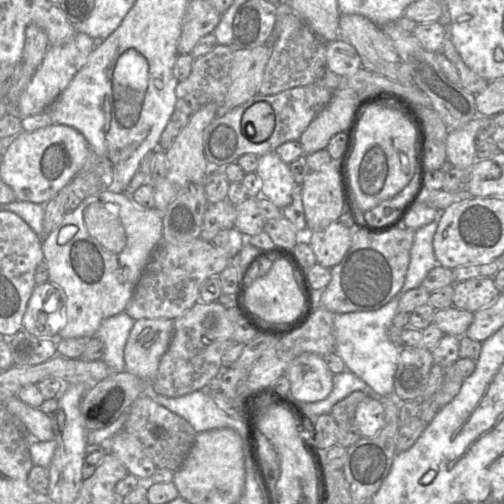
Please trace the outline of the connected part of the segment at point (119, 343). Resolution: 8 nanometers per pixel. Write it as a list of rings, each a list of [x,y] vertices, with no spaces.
[[[125,312],[119,313],[103,320],[93,336],[102,341],[104,345],[104,353],[101,359],[114,373],[125,371],[124,348],[134,322],[135,320]]]

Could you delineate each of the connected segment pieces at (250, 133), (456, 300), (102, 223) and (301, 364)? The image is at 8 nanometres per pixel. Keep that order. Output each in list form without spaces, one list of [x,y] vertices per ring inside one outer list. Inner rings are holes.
[[[267,102],[255,103],[242,115],[242,131],[253,142],[265,141],[272,134],[274,127],[274,111]]]
[[[493,277],[471,278],[454,284],[453,306],[475,313],[490,305],[499,294]]]
[[[90,204],[83,211],[83,219],[90,236],[104,250],[120,253],[126,245],[124,227],[117,217],[102,204]]]
[[[303,353],[294,358],[284,375],[290,382],[291,398],[299,403],[321,401],[333,388],[334,374],[315,353]]]

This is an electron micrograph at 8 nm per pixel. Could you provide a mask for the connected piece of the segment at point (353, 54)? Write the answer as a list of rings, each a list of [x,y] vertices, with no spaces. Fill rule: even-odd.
[[[338,37],[328,43],[326,67],[342,78],[347,78],[362,67],[362,62],[356,49],[349,42]]]

